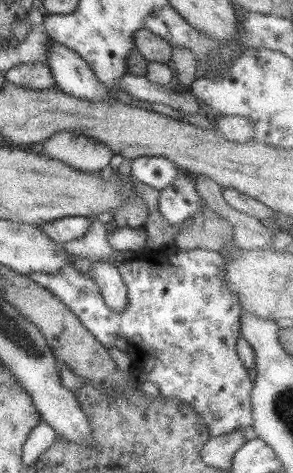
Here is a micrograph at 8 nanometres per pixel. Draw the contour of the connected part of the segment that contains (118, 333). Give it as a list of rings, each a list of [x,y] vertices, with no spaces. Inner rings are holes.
[[[203,249],[178,250],[174,258],[166,258],[166,262],[164,256],[158,256],[156,264],[144,260],[120,264],[116,268],[127,290],[127,301],[121,311],[109,309],[96,283],[82,273],[76,273],[70,266],[62,266],[54,274],[26,275],[32,282],[43,286],[54,295],[105,349],[116,348],[124,354],[128,350],[131,362],[140,360],[140,356],[154,358],[156,364],[160,364],[160,368],[156,366],[154,372],[156,378],[152,378],[156,380],[158,397],[171,398],[187,404],[201,418],[208,436],[212,437],[250,427],[253,423],[250,400],[253,380],[248,377],[247,368],[240,362],[235,351],[235,343],[239,336],[239,315],[242,310],[235,294],[229,291],[221,278],[224,264],[226,260],[221,253]]]

